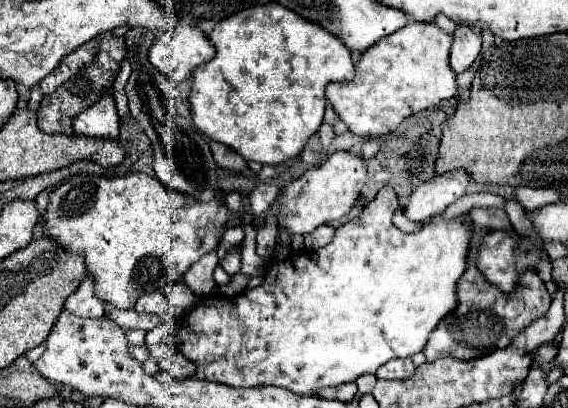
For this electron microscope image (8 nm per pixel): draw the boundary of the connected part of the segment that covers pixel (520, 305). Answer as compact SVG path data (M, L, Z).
M473 208L469 212L469 218L475 226L471 244L469 244L469 258L467 258L467 270L465 276L459 278L457 282L457 296L459 296L459 306L453 312L453 316L445 318L445 322L441 322L441 326L437 326L437 330L429 336L429 342L425 346L425 356L427 362L435 362L437 358L455 358L455 360L475 360L481 358L493 350L499 348L507 348L509 342L513 342L513 338L517 338L517 334L521 330L525 330L531 322L535 322L537 318L545 316L551 304L551 296L543 284L543 280L539 278L539 274L531 268L525 270L515 286L513 292L501 292L497 286L493 286L491 282L487 282L487 278L481 274L481 270L477 268L477 254L479 254L479 242L483 240L483 236L487 234L487 230L501 230L501 232L509 232L513 230L505 210L499 208Z

